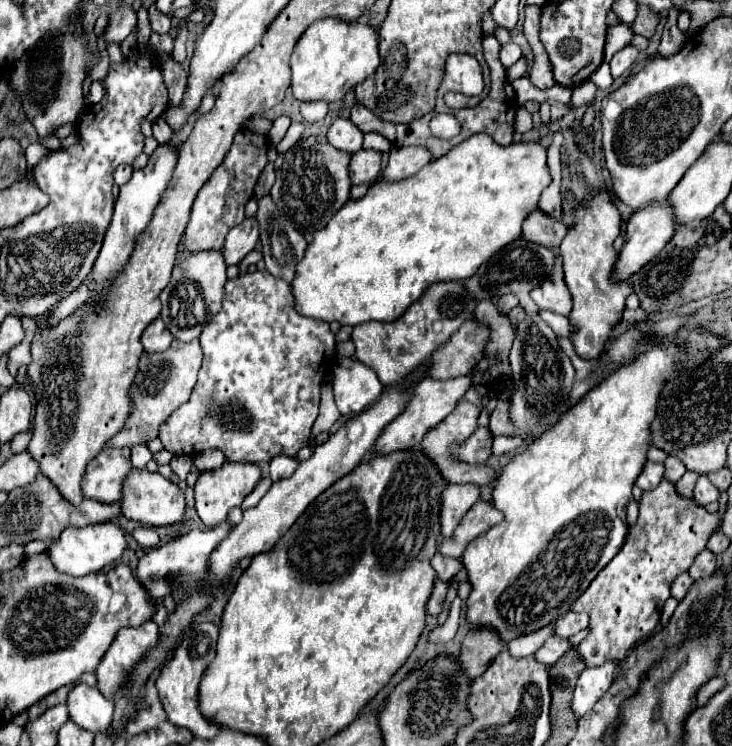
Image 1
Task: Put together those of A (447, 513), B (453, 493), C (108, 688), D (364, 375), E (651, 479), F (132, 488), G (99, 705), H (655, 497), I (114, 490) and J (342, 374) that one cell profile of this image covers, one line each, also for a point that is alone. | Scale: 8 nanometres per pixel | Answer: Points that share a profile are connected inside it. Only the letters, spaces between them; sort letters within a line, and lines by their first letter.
A B
C
D J
E
F
G
H
I

